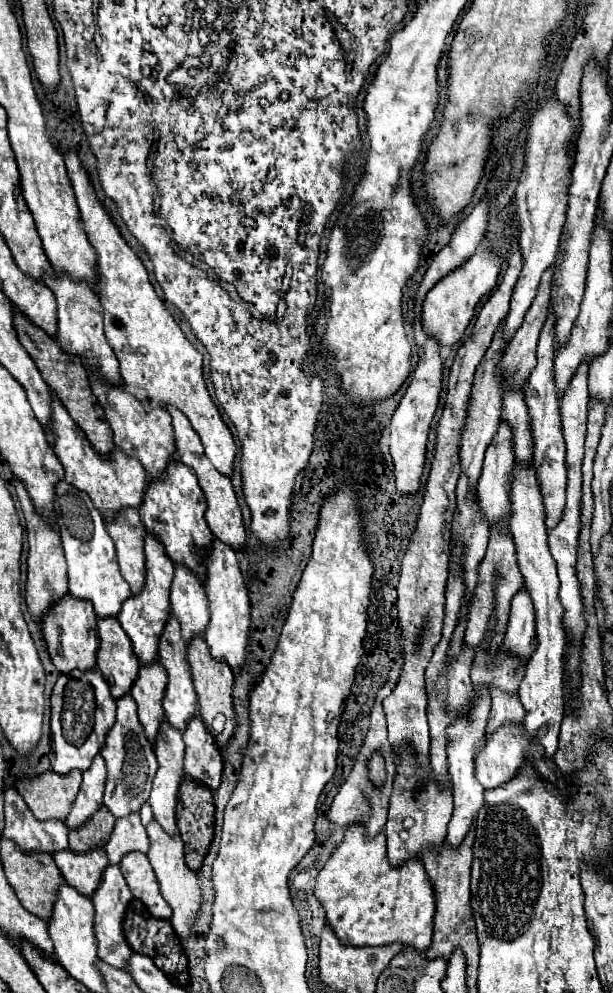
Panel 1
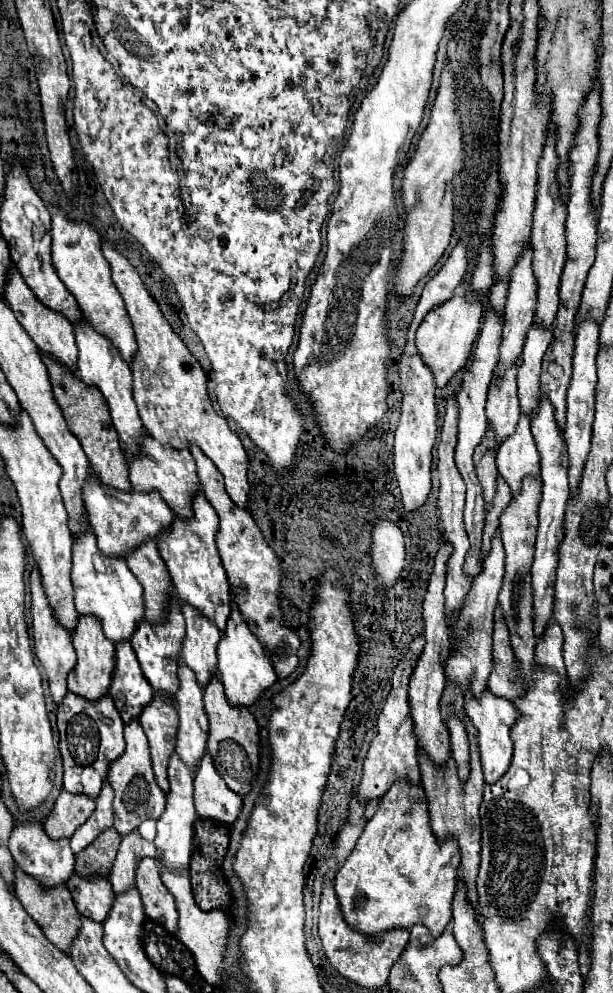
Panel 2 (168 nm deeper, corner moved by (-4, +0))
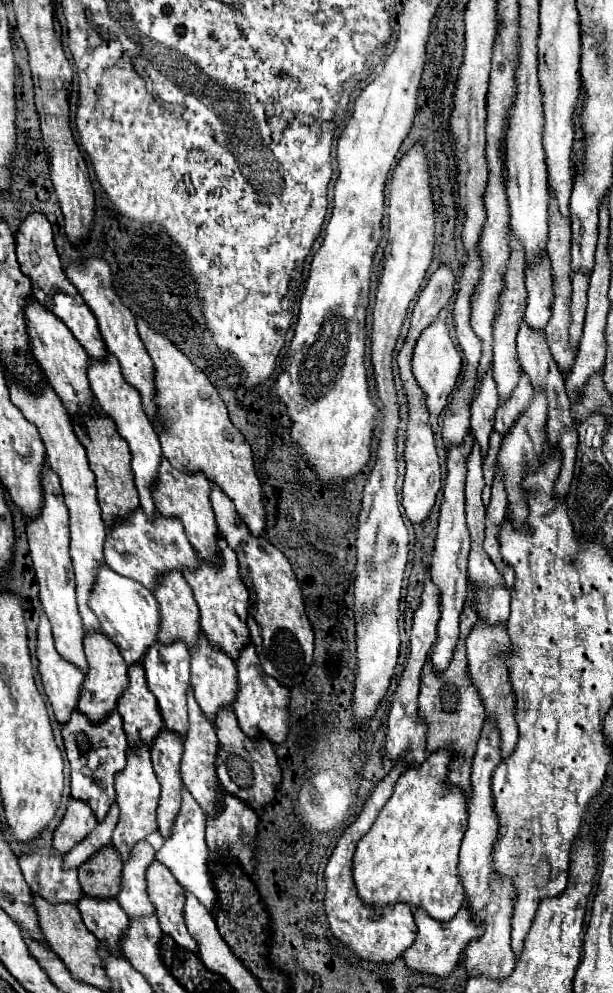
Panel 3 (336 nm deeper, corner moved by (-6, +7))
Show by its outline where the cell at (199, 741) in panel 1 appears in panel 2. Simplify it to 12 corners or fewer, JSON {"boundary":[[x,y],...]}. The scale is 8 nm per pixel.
{"boundary":[[208,754],[194,778],[200,818],[232,826],[242,798]]}

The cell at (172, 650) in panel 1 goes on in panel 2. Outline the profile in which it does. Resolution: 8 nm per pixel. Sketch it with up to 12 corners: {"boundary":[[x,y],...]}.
{"boundary":[[180,660],[176,754],[192,776],[206,754],[202,688]]}

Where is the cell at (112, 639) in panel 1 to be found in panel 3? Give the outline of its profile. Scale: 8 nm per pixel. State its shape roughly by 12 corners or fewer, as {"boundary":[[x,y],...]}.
{"boundary":[[140,663],[116,709],[130,745],[150,745],[162,729]]}

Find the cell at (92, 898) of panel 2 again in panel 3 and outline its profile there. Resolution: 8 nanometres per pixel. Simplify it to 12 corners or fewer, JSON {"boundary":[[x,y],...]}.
{"boundary":[[82,893],[78,909],[88,931],[120,953],[128,915],[116,899]]}

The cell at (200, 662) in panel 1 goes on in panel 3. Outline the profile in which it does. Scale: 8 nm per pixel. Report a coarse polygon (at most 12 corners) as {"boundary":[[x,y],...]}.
{"boundary":[[216,713],[216,773],[252,809],[282,779],[272,743]]}

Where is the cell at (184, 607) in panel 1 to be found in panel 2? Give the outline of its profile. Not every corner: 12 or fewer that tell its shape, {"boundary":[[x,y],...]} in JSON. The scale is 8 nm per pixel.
{"boundary":[[190,604],[182,660],[204,688],[218,670],[218,628]]}

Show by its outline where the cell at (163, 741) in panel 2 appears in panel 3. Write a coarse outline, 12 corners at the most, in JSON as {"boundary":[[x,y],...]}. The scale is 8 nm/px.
{"boundary":[[162,727],[152,765],[162,785],[158,829],[170,835],[180,809],[184,739]]}

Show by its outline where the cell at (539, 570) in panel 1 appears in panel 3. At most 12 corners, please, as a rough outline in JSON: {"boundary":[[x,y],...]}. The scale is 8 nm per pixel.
{"boundary":[[522,373],[516,391],[496,409],[496,431],[508,435],[534,389]]}

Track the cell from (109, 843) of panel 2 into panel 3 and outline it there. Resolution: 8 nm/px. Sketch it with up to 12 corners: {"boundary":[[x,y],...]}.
{"boundary":[[104,845],[78,867],[84,893],[116,897],[122,879],[120,853]]}

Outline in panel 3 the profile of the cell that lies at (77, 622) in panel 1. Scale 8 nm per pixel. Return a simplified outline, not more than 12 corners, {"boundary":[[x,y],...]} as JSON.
{"boundary":[[86,631],[78,707],[100,721],[128,685],[128,665],[102,631]]}

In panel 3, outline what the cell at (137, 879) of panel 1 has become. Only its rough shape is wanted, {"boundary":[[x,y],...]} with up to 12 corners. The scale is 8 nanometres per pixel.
{"boundary":[[166,865],[148,867],[148,895],[162,931],[198,953],[184,925],[186,897]]}

